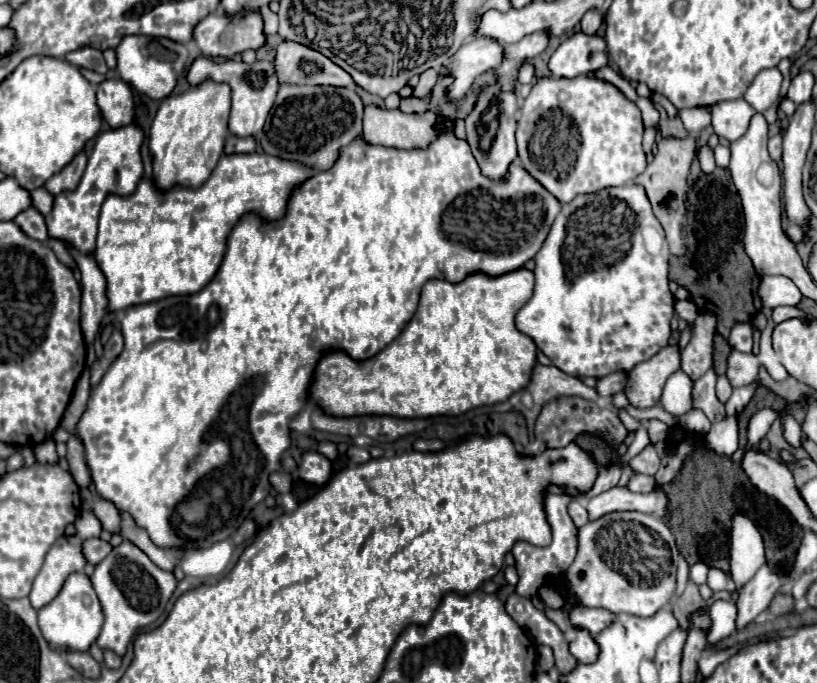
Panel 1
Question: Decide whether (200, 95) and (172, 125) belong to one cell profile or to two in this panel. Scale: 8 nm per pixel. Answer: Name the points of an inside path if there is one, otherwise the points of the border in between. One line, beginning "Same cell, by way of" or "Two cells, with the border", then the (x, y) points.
Same cell, by way of (178, 111)

